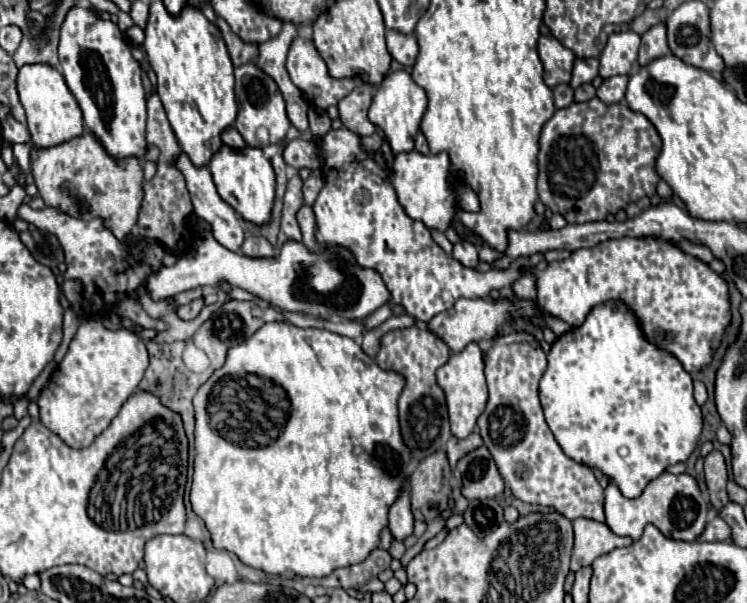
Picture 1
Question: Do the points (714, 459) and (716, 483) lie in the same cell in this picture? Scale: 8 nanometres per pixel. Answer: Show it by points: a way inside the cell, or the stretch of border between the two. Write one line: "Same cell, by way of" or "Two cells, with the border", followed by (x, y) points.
Same cell, by way of (710, 471)

